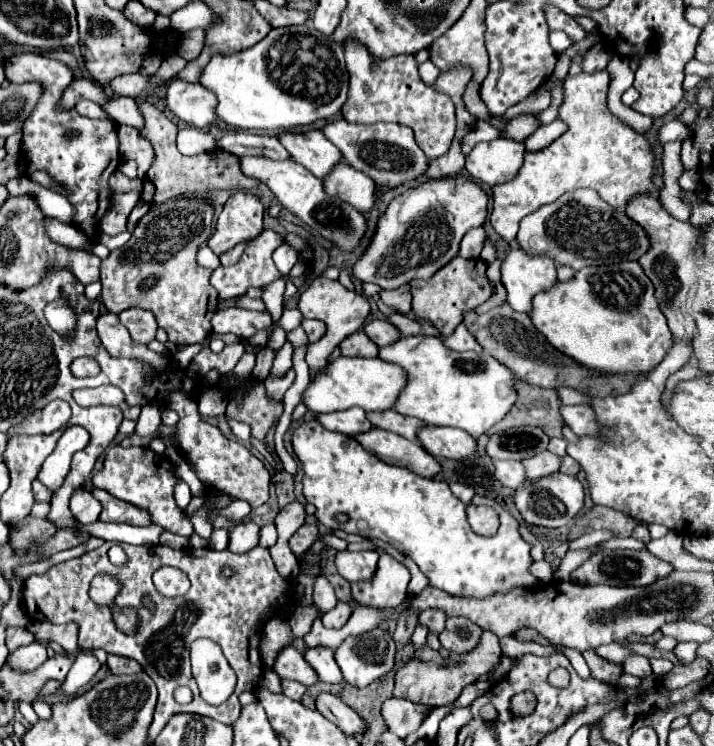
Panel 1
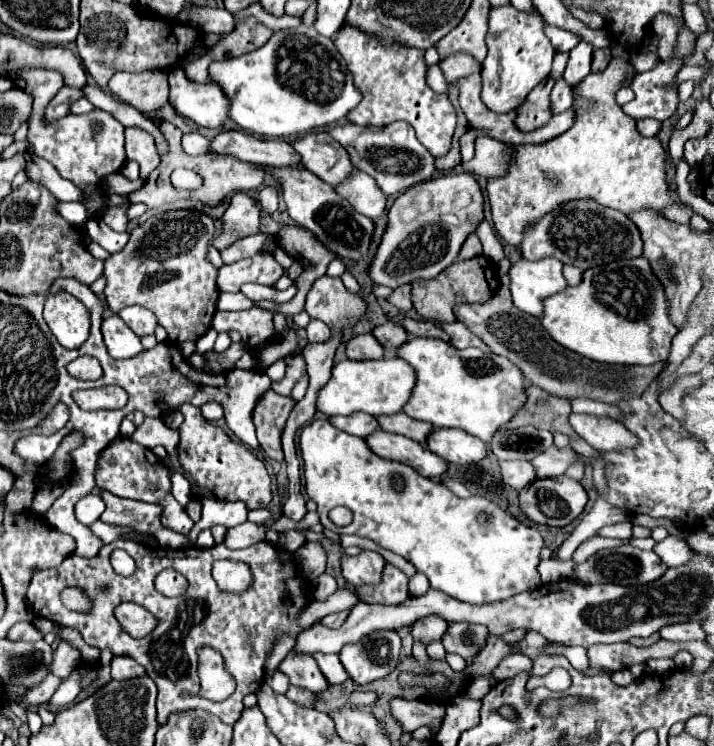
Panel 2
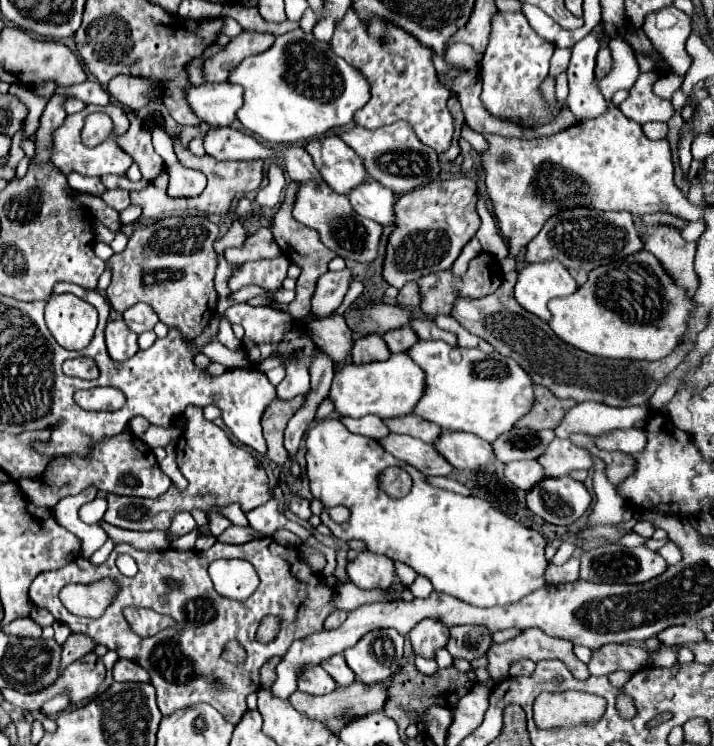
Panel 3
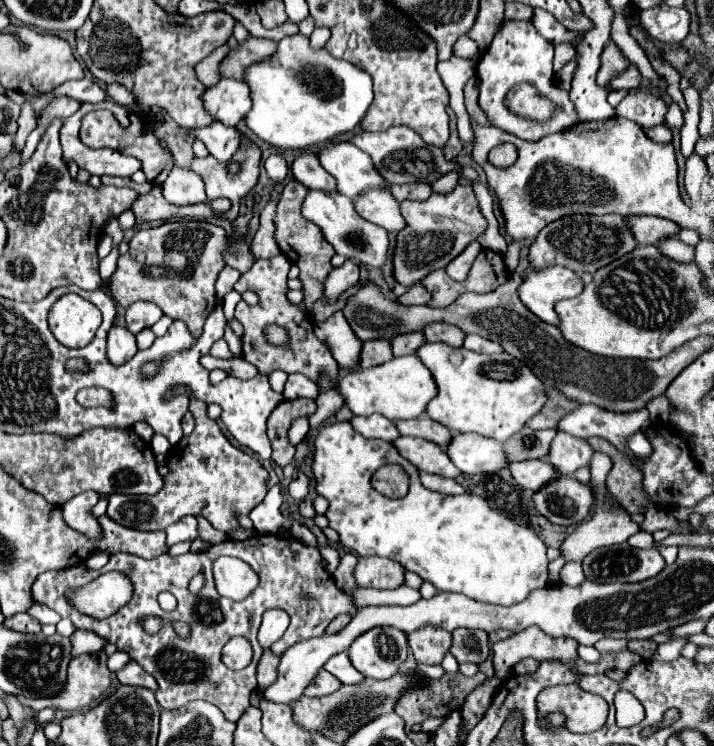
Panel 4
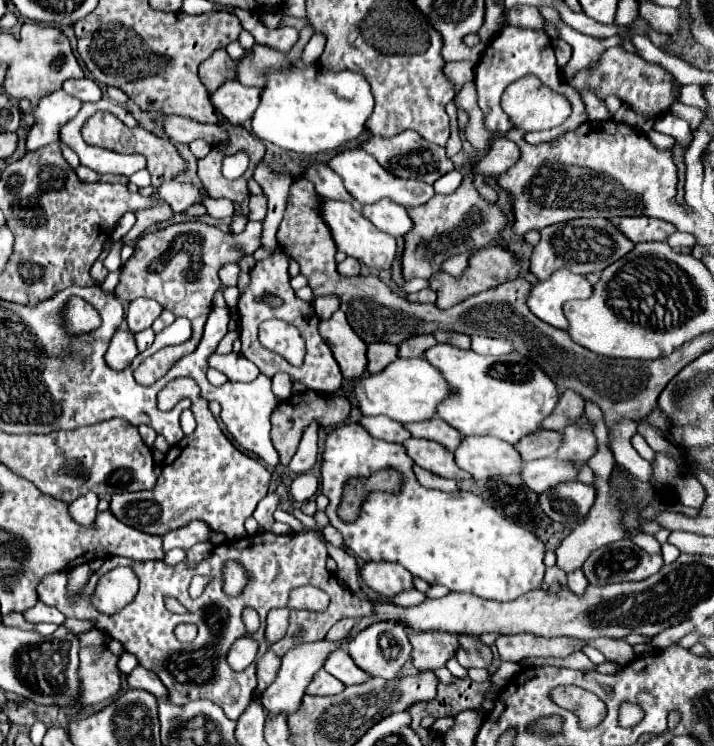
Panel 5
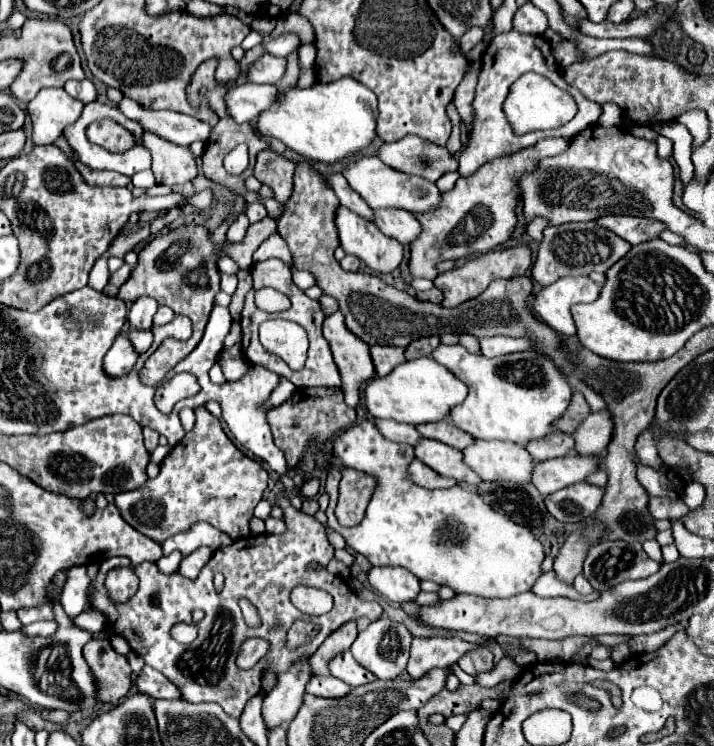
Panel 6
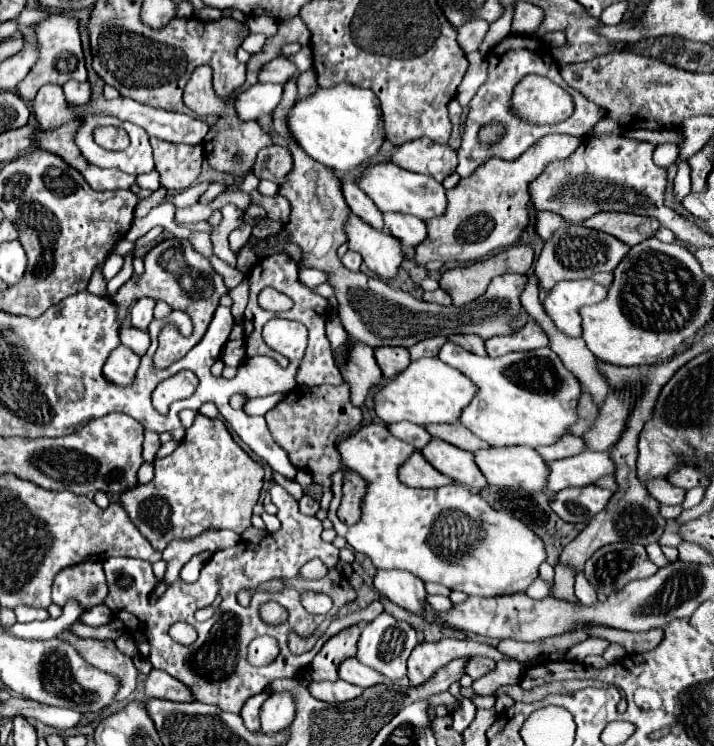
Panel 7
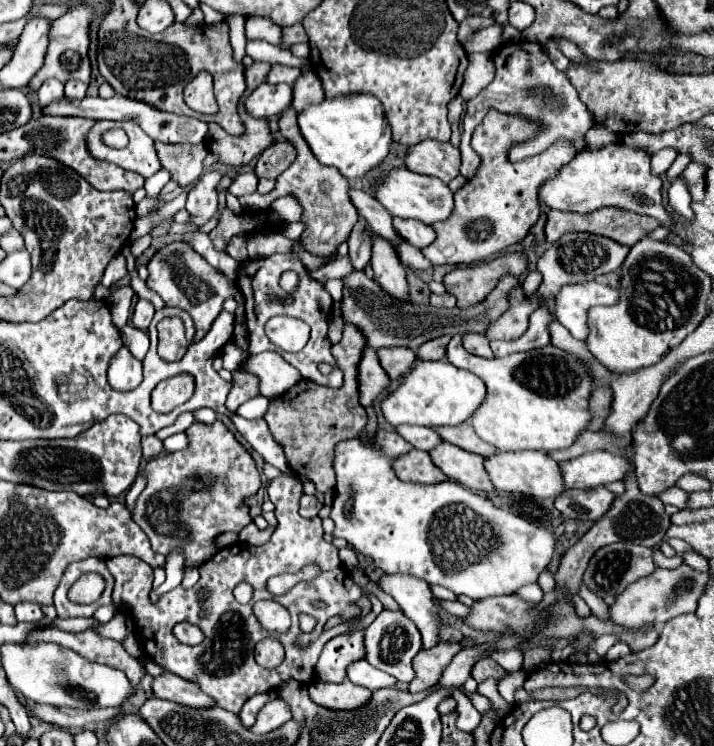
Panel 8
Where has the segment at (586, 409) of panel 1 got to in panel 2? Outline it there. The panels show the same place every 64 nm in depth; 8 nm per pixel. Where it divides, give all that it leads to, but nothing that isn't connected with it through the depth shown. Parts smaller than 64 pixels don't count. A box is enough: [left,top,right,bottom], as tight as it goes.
[570,412,634,450]

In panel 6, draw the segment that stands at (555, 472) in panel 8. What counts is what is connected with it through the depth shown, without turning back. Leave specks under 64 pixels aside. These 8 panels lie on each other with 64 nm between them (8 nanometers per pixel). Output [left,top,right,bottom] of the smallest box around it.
[462,440,534,484]

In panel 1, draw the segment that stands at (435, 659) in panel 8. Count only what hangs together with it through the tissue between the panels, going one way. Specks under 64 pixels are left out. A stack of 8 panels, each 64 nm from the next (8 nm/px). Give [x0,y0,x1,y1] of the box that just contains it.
[418,608,446,632]

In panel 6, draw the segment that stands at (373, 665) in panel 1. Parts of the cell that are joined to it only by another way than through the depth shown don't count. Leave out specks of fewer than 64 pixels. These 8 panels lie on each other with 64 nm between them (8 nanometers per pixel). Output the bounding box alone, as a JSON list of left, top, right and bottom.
[350,618,412,680]

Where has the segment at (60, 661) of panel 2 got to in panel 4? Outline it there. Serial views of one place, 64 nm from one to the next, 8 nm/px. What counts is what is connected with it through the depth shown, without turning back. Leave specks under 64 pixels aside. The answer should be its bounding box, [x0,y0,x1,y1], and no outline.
[70,630,106,658]

